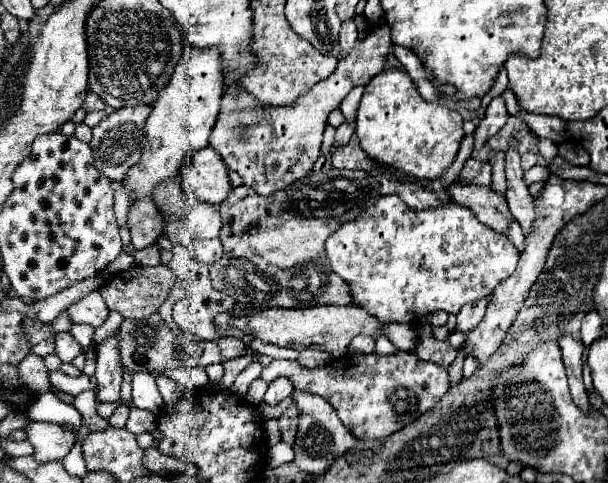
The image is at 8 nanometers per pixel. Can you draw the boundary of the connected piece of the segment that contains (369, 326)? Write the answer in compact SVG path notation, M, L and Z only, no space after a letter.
M320 305L320 307L308 307L308 309L264 309L250 317L232 317L230 323L238 329L244 329L246 333L254 333L264 343L274 343L274 345L292 347L292 349L312 347L312 349L328 351L334 357L346 355L346 349L356 335L378 337L382 335L382 329L386 327L374 315L370 315L364 307L358 307L358 305L344 305L344 307Z

